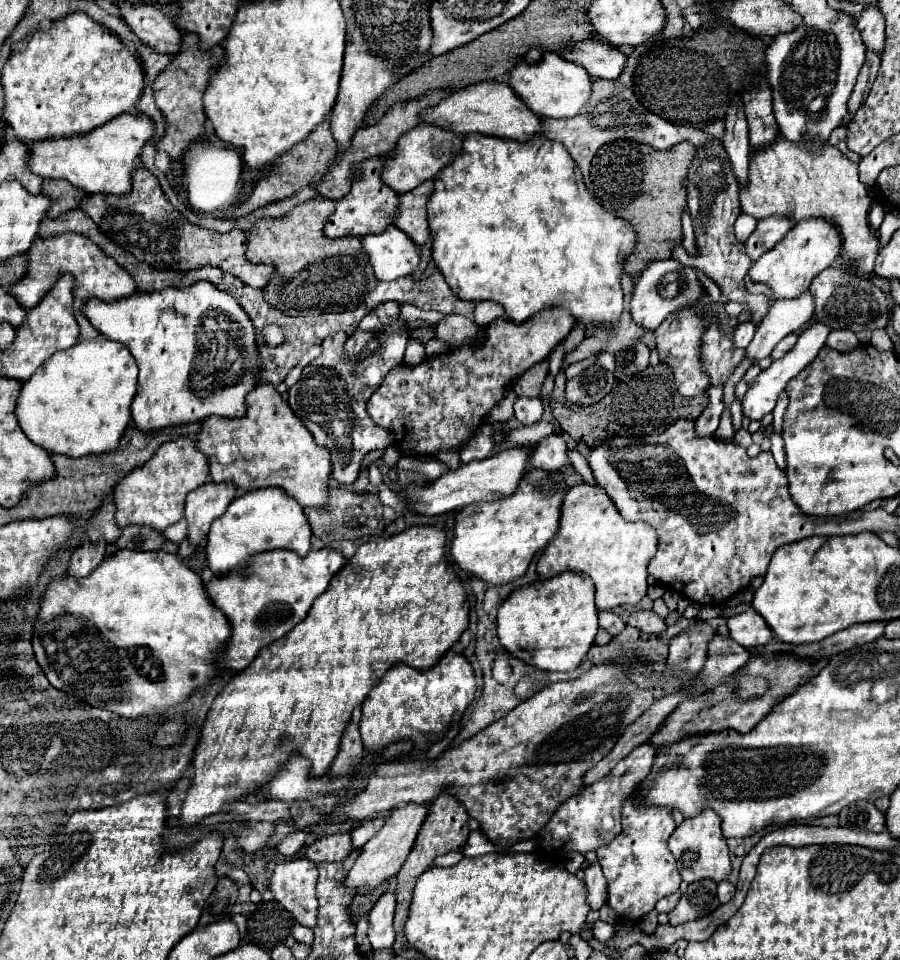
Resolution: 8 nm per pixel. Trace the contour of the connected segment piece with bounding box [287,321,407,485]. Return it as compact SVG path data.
M401 321L387 325L377 335L377 351L367 357L345 357L345 341L347 335L339 333L335 337L327 337L321 343L321 355L303 367L301 379L287 391L287 401L293 413L303 421L303 425L311 431L319 445L325 445L331 451L333 461L333 477L347 485L353 483L361 471L361 459L365 453L373 449L387 449L391 445L391 437L383 427L375 427L371 417L367 415L367 399L371 391L379 387L383 375L403 359L407 345L407 331Z

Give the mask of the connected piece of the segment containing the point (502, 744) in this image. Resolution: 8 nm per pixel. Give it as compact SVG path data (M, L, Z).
M619 655L611 661L593 665L573 681L549 683L531 699L517 705L509 715L491 723L459 747L443 753L435 763L429 763L427 759L423 759L419 767L399 761L373 763L367 775L367 787L339 803L327 815L311 807L309 801L293 801L289 807L289 821L275 821L275 833L251 857L265 857L267 851L275 849L277 843L293 831L321 823L373 819L389 809L409 805L411 801L433 801L443 787L453 787L455 797L459 797L467 813L481 823L481 831L491 843L507 847L517 841L527 841L547 825L549 815L569 795L583 789L583 773L603 759L623 729L651 707L653 689L639 689L635 683L621 683L621 675L651 675L653 671L651 659Z

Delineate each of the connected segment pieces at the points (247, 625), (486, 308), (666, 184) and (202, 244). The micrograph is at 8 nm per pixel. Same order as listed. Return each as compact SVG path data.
M327 547L309 551L307 557L299 557L295 551L269 551L251 559L251 565L245 571L213 577L205 585L207 593L233 627L231 643L219 655L219 665L231 671L243 671L263 647L275 643L305 619L313 601L327 591L329 581L343 565L345 557Z
M479 301L479 303L475 303L473 317L475 317L475 323L477 323L479 327L485 327L487 323L491 323L491 321L495 321L497 317L503 317L503 315L505 315L503 307L499 307L499 305L493 303L493 301Z
M607 143L587 167L587 189L617 217L627 219L637 231L637 247L625 263L625 273L637 277L653 261L671 259L671 251L683 241L681 217L687 205L685 179L695 157L691 143L675 145L667 151L655 151L643 143Z
M137 169L133 175L133 191L127 197L117 195L89 195L81 209L99 223L99 229L113 241L119 243L123 249L131 251L139 261L147 261L153 267L163 271L193 271L205 265L219 267L243 283L265 289L271 275L275 273L273 265L265 263L251 263L245 257L247 251L247 235L243 231L229 231L229 233L215 233L203 227L197 227L181 217L181 213L167 201L163 195L157 177L149 169Z

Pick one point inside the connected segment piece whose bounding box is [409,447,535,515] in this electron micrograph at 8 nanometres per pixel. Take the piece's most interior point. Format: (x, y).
(497, 477)

